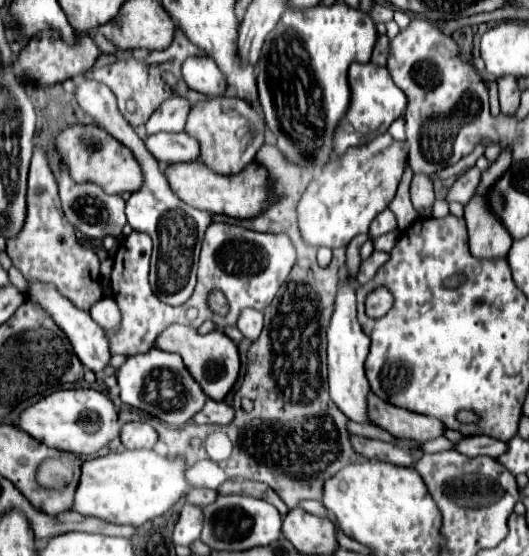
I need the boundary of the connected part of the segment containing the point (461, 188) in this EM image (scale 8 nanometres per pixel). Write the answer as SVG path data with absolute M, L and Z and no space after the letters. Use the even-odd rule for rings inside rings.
M472 167L466 173L462 173L446 191L446 201L458 201L462 205L468 203L468 199L472 199L476 187L478 187L478 179L480 179L480 169Z

